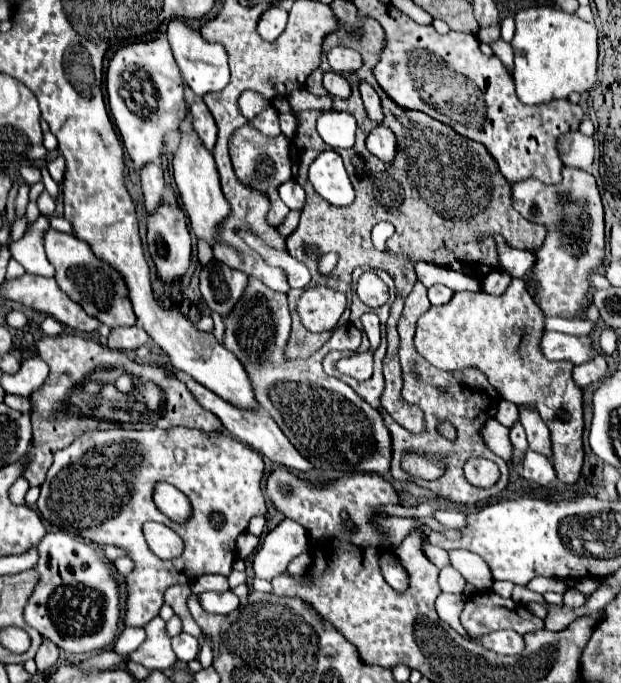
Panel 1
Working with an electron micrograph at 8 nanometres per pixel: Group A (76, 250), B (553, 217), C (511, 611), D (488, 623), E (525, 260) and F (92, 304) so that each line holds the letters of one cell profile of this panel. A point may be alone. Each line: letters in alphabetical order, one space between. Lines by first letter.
A F
B
C D
E

